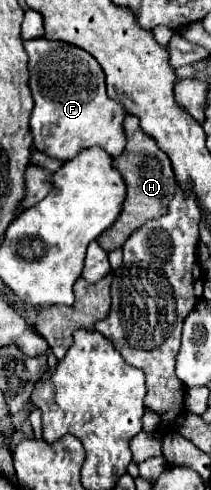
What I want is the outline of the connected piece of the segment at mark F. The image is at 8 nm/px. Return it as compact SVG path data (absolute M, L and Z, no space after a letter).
M44 37L24 41L24 47L30 55L30 91L34 97L30 129L34 147L48 157L64 161L94 145L106 149L112 157L118 157L126 147L122 123L128 111L120 101L106 95L104 73L98 61L80 47Z

